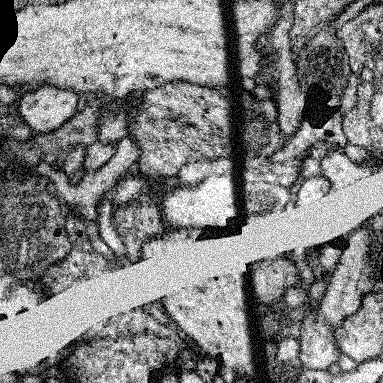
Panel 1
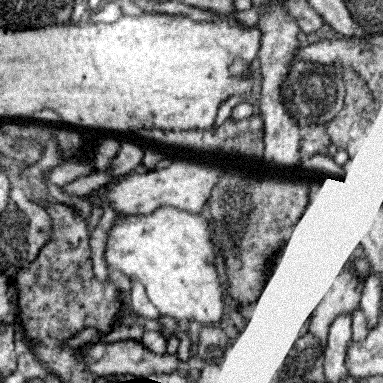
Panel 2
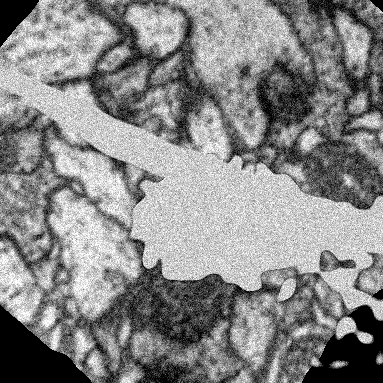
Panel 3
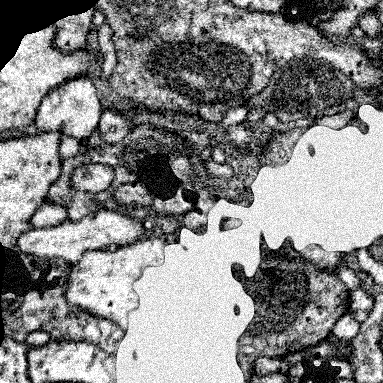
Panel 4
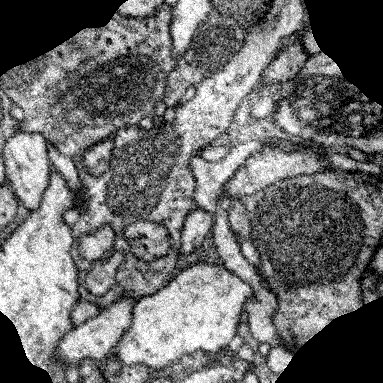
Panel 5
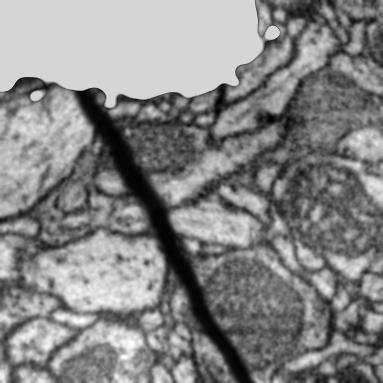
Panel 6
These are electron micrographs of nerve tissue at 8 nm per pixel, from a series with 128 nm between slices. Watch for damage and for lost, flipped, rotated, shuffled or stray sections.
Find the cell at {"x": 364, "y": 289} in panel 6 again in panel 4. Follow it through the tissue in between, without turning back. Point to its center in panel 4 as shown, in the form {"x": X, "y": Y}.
{"x": 371, "y": 366}

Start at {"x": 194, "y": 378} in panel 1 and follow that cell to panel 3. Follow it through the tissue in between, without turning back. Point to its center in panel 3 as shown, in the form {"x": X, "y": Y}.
{"x": 48, "y": 315}

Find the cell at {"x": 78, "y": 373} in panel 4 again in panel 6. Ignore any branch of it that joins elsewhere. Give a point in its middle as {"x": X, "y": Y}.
{"x": 33, "y": 342}

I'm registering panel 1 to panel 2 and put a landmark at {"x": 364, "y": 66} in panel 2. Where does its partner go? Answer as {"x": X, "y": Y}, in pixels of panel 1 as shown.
{"x": 366, "y": 38}

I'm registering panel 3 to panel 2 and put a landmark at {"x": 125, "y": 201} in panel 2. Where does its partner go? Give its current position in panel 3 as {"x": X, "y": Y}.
{"x": 111, "y": 199}

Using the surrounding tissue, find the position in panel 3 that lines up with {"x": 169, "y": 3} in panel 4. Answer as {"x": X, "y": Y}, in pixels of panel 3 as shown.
{"x": 309, "y": 20}

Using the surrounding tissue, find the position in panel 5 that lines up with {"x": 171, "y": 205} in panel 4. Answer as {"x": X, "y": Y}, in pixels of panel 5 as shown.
{"x": 181, "y": 217}

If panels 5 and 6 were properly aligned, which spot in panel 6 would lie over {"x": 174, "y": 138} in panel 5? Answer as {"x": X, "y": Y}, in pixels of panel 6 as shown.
{"x": 179, "y": 145}

